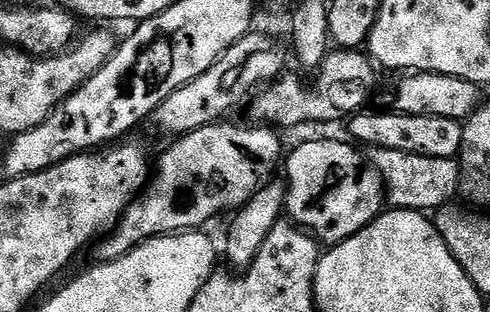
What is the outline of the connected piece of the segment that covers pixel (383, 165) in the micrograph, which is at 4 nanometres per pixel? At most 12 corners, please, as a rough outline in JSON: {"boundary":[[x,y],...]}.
{"boundary":[[378,146],[392,209],[433,212],[460,191],[454,158]]}

